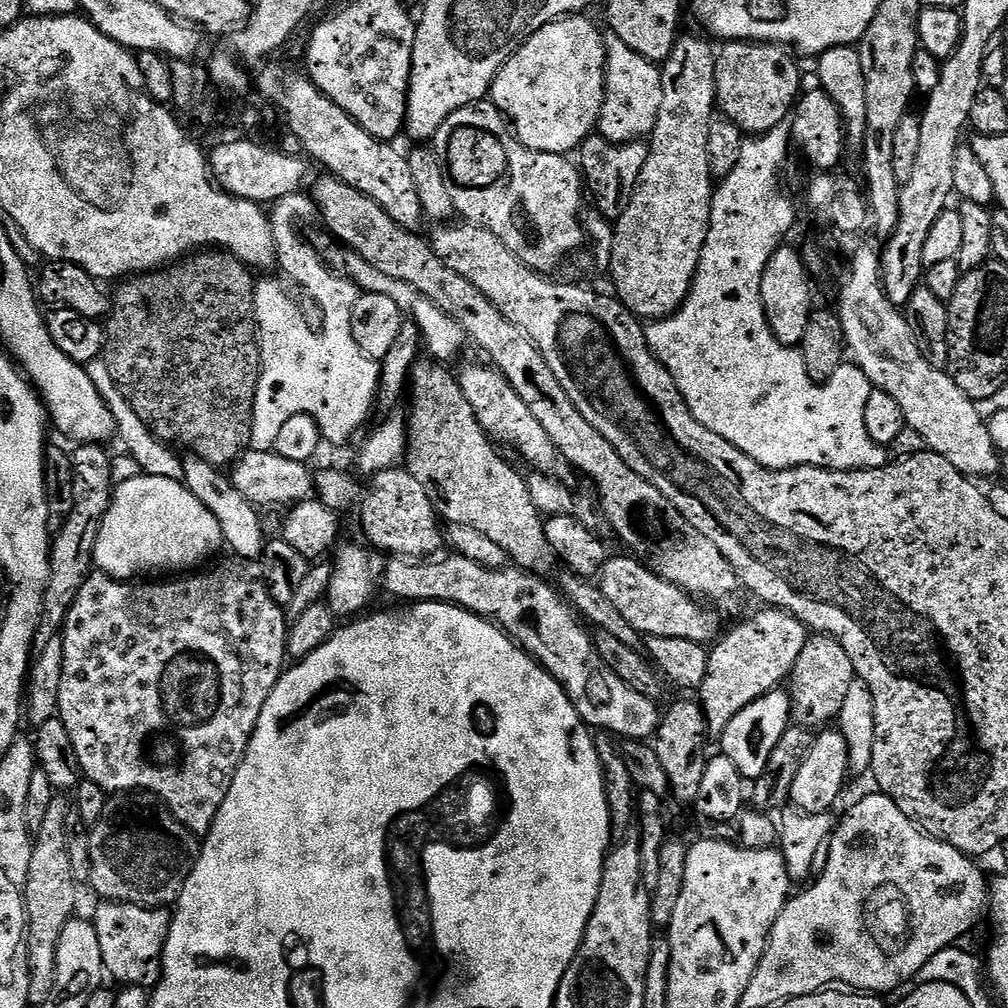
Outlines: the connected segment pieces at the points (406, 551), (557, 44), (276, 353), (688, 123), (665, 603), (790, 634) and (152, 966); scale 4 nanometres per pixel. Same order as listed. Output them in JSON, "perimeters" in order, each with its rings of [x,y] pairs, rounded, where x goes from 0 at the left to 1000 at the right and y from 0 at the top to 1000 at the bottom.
{"perimeters":[[[[404,463],[374,468],[364,479],[365,485],[357,496],[357,520],[371,543],[389,552],[406,554],[429,554],[441,543],[442,532],[435,509]]],[[[564,14],[555,20],[546,22],[542,26],[538,26],[538,30],[534,30],[523,40],[519,46],[505,58],[498,65],[498,69],[494,69],[494,73],[488,82],[488,90],[486,92],[487,102],[492,104],[497,115],[506,124],[507,130],[513,139],[518,140],[526,149],[534,149],[535,151],[555,151],[557,153],[567,153],[567,150],[582,137],[586,131],[592,130],[595,122],[595,114],[597,113],[597,101],[599,100],[599,65],[601,63],[601,36],[591,29],[591,24],[587,20],[582,20],[579,14]]],[[[295,191],[277,197],[269,207],[270,231],[273,234],[276,264],[294,281],[317,290],[325,287],[325,296],[321,297],[321,319],[317,329],[312,330],[301,308],[288,296],[281,284],[274,278],[258,278],[253,290],[253,317],[255,341],[258,349],[258,378],[252,395],[250,412],[249,443],[256,448],[271,447],[273,436],[280,423],[293,412],[307,412],[314,420],[318,434],[329,440],[341,440],[361,420],[369,409],[369,401],[374,400],[377,387],[377,363],[355,343],[351,336],[349,312],[354,302],[357,288],[348,278],[330,271],[314,250],[300,236],[296,222],[304,215],[312,214],[313,203],[305,193]]],[[[680,35],[672,39],[671,48],[663,56],[663,59],[657,63],[657,109],[653,109],[653,121],[649,125],[646,133],[645,142],[647,148],[641,151],[635,163],[635,175],[629,180],[629,189],[625,195],[625,201],[618,207],[609,218],[609,244],[607,245],[607,261],[605,271],[607,270],[607,282],[609,293],[615,301],[621,303],[627,310],[627,313],[639,319],[649,317],[658,317],[659,314],[672,310],[679,302],[679,297],[687,289],[687,281],[692,268],[692,260],[696,256],[696,244],[700,240],[700,232],[704,228],[704,212],[706,211],[706,191],[708,189],[708,176],[704,167],[704,121],[711,110],[710,102],[710,54],[711,49],[705,48],[698,40],[693,40],[690,36]]],[[[626,551],[610,552],[600,556],[595,563],[593,580],[610,604],[639,633],[681,633],[685,637],[701,640],[715,630],[716,622],[714,623],[713,617],[710,616],[709,609],[702,604],[705,602],[684,591],[673,581],[653,573],[653,569],[646,567],[634,555]]],[[[758,601],[755,604],[755,607],[748,608],[743,615],[736,616],[731,623],[726,623],[723,627],[721,624],[705,640],[700,661],[700,673],[692,685],[692,697],[702,717],[703,731],[712,732],[718,727],[720,720],[724,720],[727,712],[736,704],[740,704],[740,700],[744,700],[744,696],[771,686],[777,680],[774,678],[777,675],[779,678],[785,672],[788,661],[792,657],[792,649],[796,649],[796,641],[800,641],[804,625],[791,611],[765,601]]],[[[116,893],[96,896],[93,916],[97,923],[97,938],[101,938],[103,963],[123,978],[154,981],[159,973],[165,931],[169,927],[171,905],[166,900],[146,901],[122,897]]]]}

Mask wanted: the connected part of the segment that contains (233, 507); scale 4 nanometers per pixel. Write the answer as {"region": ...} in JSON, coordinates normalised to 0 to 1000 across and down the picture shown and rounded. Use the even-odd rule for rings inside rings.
{"region":[[[187,454],[183,456],[182,479],[211,508],[219,519],[221,539],[230,543],[235,553],[240,556],[254,556],[262,547],[264,533],[262,533],[262,520],[258,517],[255,501],[249,500],[236,486],[232,486],[229,475],[222,472],[217,463],[205,460],[202,456]]]}

